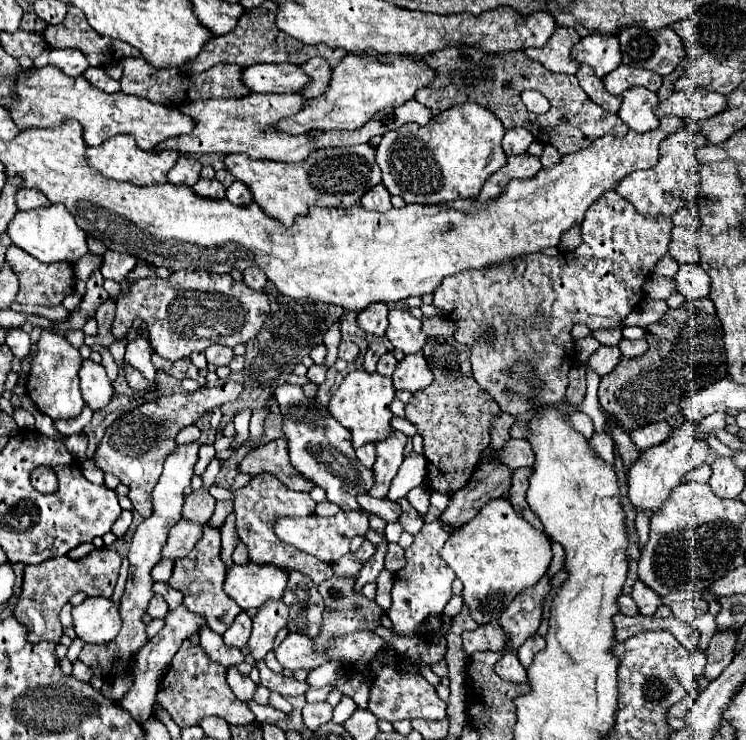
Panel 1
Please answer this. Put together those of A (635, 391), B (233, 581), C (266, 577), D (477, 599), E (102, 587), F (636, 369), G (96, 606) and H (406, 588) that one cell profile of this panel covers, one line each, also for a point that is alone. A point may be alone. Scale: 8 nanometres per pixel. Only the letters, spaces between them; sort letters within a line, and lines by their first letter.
A F
B C
D
E
G
H

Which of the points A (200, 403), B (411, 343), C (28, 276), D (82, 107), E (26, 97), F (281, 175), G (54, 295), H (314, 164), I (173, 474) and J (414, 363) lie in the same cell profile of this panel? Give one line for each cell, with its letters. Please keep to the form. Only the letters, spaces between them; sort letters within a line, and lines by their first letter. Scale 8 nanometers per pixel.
A
B
C G
D E
F H
I
J

